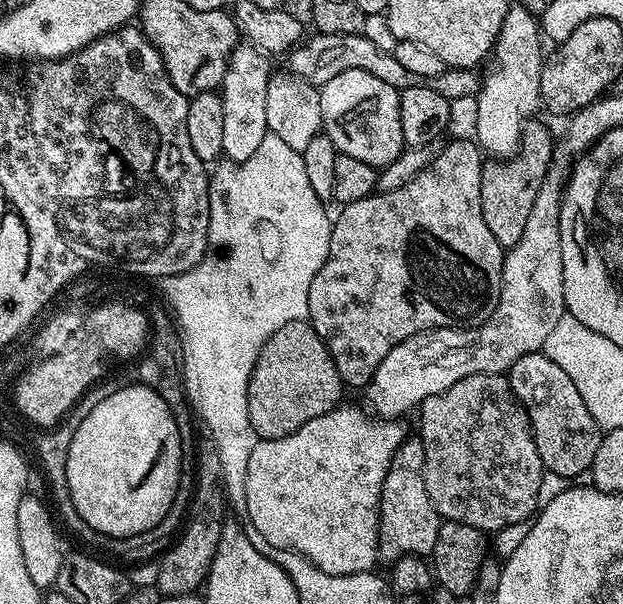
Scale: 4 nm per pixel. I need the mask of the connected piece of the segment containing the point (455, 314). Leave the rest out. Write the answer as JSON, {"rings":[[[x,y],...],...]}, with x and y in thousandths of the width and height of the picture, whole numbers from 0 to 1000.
{"rings":[[[759,227],[735,228],[722,235],[708,250],[698,253],[697,263],[679,281],[658,295],[655,305],[648,305],[634,315],[615,315],[592,321],[584,331],[554,336],[549,348],[535,363],[530,377],[530,409],[526,424],[507,450],[507,464],[501,464],[501,477],[494,477],[494,517],[496,536],[502,546],[517,558],[533,596],[539,603],[539,616],[546,616],[551,634],[557,641],[576,639],[586,642],[594,637],[594,624],[610,609],[610,596],[636,576],[648,563],[661,556],[677,553],[682,546],[726,546],[730,543],[759,543],[775,540],[790,523],[796,503],[803,497],[803,477],[806,475],[806,430],[809,411],[790,391],[782,368],[777,364],[777,351],[770,351],[770,298],[774,296],[774,276],[777,273],[777,250]]]}

